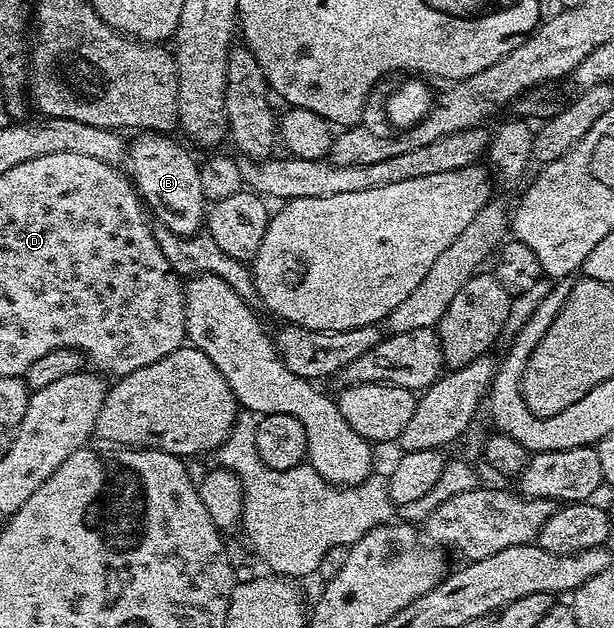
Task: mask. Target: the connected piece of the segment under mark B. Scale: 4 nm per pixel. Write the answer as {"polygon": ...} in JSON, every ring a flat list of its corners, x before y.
{"polygon":[[145,130,137,135,140,136,133,143,131,140,126,151,127,170,136,184,136,192,161,226,179,235,197,234,206,219,206,200,202,193,198,159,186,148,179,147,171,134]]}

